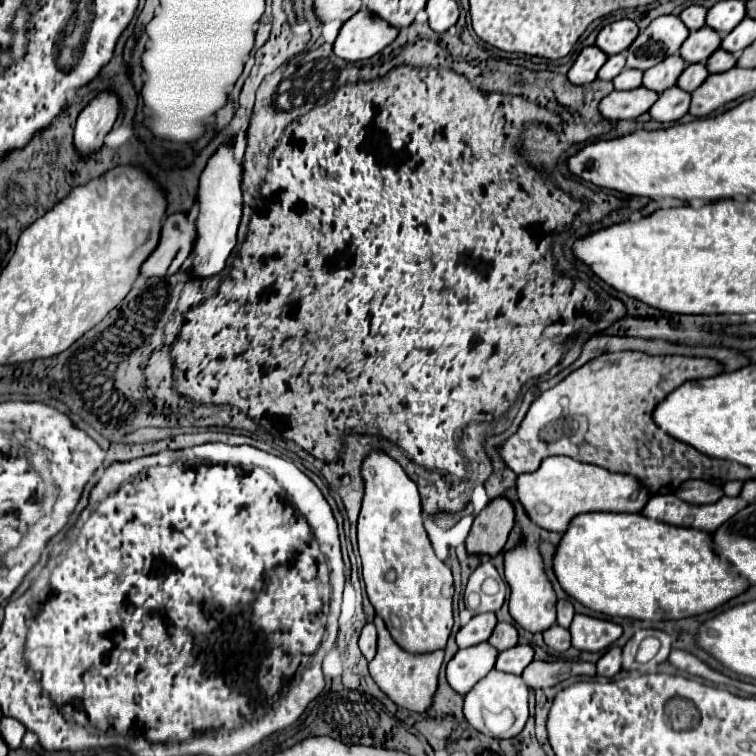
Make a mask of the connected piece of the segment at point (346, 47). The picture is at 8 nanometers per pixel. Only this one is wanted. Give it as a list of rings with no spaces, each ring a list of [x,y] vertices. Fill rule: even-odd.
[[[360,9],[340,29],[340,35],[334,43],[334,53],[346,61],[370,59],[388,47],[398,33],[398,27],[392,27],[368,9]]]

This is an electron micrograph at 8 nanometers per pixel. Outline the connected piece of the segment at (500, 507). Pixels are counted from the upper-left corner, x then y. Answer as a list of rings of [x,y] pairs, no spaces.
[[[506,497],[492,499],[476,517],[466,537],[468,553],[498,555],[514,527],[514,505]]]

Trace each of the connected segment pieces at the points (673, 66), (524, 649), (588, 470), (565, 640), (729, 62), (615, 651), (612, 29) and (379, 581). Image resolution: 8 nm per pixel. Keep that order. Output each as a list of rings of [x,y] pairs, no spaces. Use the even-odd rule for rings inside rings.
[[[668,55],[662,63],[658,63],[658,67],[652,67],[650,71],[644,73],[644,87],[656,93],[662,93],[676,85],[684,69],[686,69],[686,63],[680,55]]]
[[[516,645],[516,647],[510,647],[498,655],[496,669],[504,671],[504,673],[522,675],[522,671],[530,665],[532,659],[534,659],[534,647],[532,645]]]
[[[548,457],[534,473],[518,475],[518,499],[526,507],[530,519],[548,531],[564,533],[570,521],[580,513],[618,511],[640,513],[650,499],[648,487],[632,475],[612,473],[598,465],[580,463],[572,457]]]
[[[552,625],[550,629],[546,629],[544,631],[544,641],[546,641],[548,647],[552,647],[558,653],[566,651],[572,645],[570,643],[570,631],[564,629],[564,627],[560,627],[560,625]]]
[[[724,49],[714,51],[714,55],[706,61],[706,67],[710,73],[724,73],[736,65],[736,55],[730,55]]]
[[[610,647],[606,655],[600,657],[598,661],[598,679],[610,679],[622,669],[622,649],[620,647]]]
[[[620,19],[620,21],[614,21],[610,25],[606,25],[598,39],[596,39],[596,45],[606,53],[606,55],[616,55],[616,53],[622,53],[626,51],[634,39],[638,37],[640,29],[634,21],[630,19]]]
[[[372,451],[362,465],[362,477],[366,483],[362,511],[358,519],[358,549],[362,557],[362,577],[366,583],[366,593],[376,609],[376,615],[380,615],[394,637],[394,641],[406,649],[408,653],[422,655],[426,651],[438,651],[446,647],[446,641],[450,637],[454,619],[452,619],[452,573],[450,567],[446,567],[434,553],[432,543],[426,535],[426,529],[422,525],[422,507],[420,507],[420,495],[418,487],[394,459],[382,455],[382,451]],[[398,619],[402,623],[400,629],[392,627],[392,621]]]

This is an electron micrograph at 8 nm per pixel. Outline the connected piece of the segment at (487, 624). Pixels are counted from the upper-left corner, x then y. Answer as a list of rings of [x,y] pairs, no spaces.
[[[480,613],[474,615],[456,635],[456,643],[460,649],[464,647],[472,647],[478,645],[482,641],[488,641],[488,637],[492,635],[496,627],[496,615],[494,613]]]

